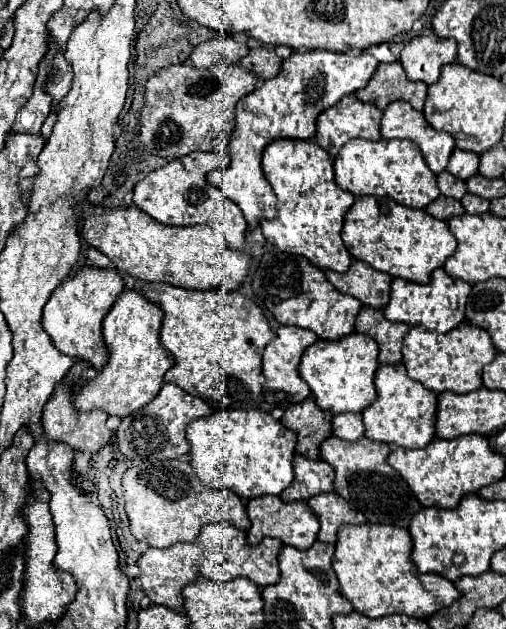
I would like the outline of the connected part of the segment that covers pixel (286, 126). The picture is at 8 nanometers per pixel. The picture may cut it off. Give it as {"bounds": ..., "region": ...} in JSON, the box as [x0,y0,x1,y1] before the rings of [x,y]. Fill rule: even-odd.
{"bounds":[207,50,379,228],"region":[[[293,50],[293,54],[283,60],[275,78],[265,80],[257,90],[253,90],[253,94],[247,94],[237,102],[235,128],[229,142],[231,164],[207,174],[207,182],[221,188],[225,196],[243,210],[249,228],[255,228],[259,218],[275,218],[277,198],[261,170],[263,148],[275,138],[313,138],[315,118],[343,96],[367,86],[377,66],[379,62],[367,52],[347,54],[331,50]]]}

